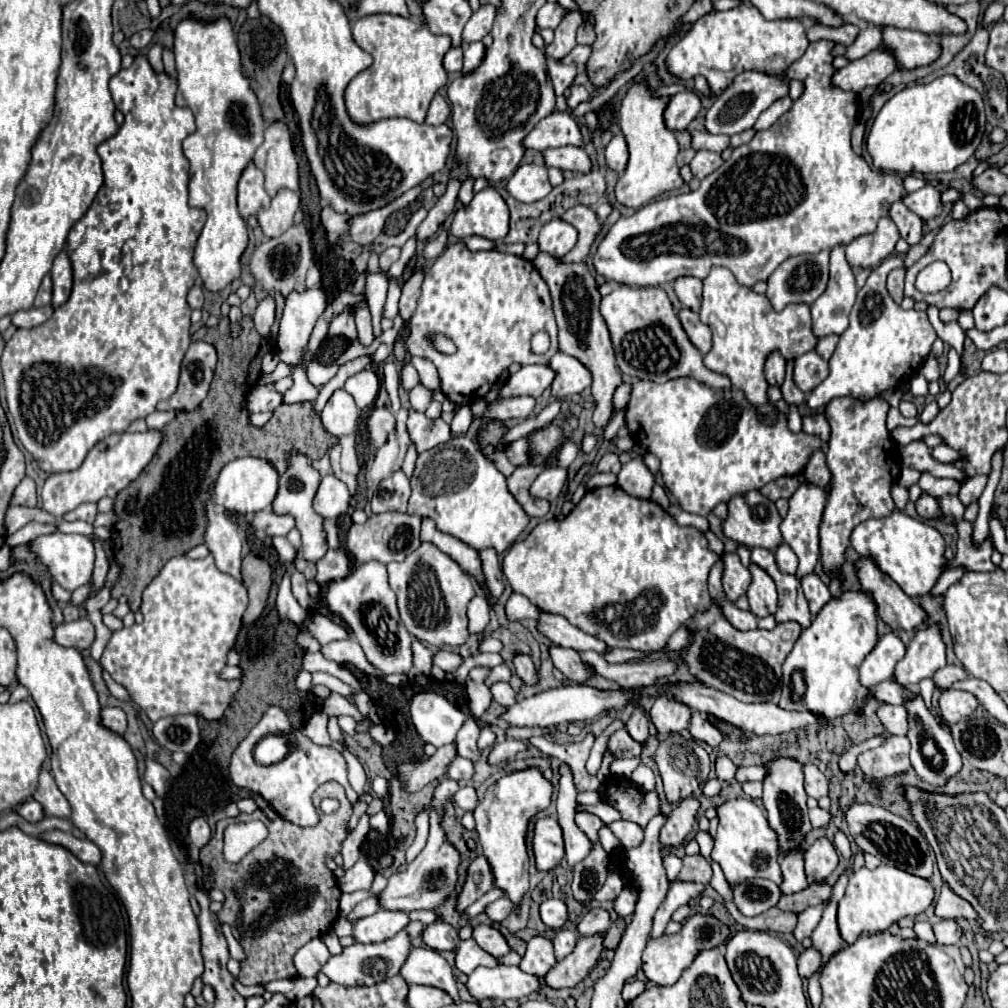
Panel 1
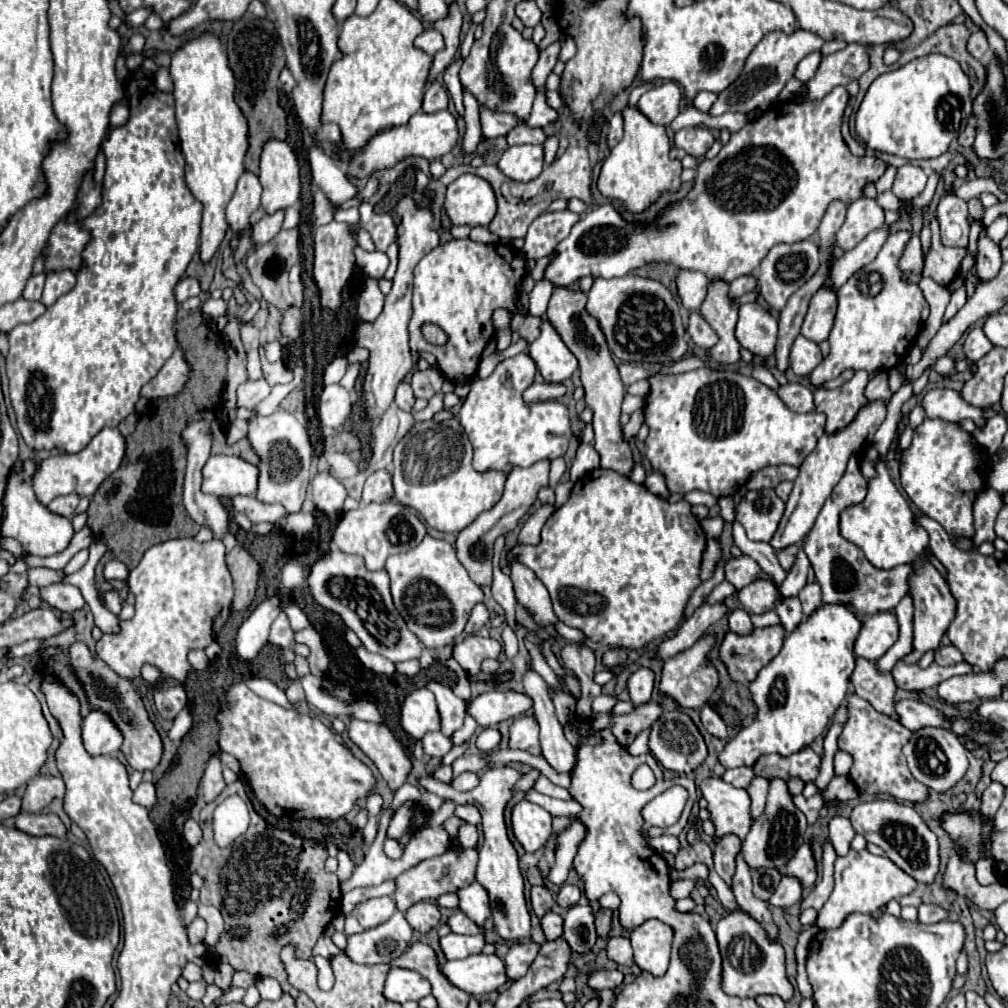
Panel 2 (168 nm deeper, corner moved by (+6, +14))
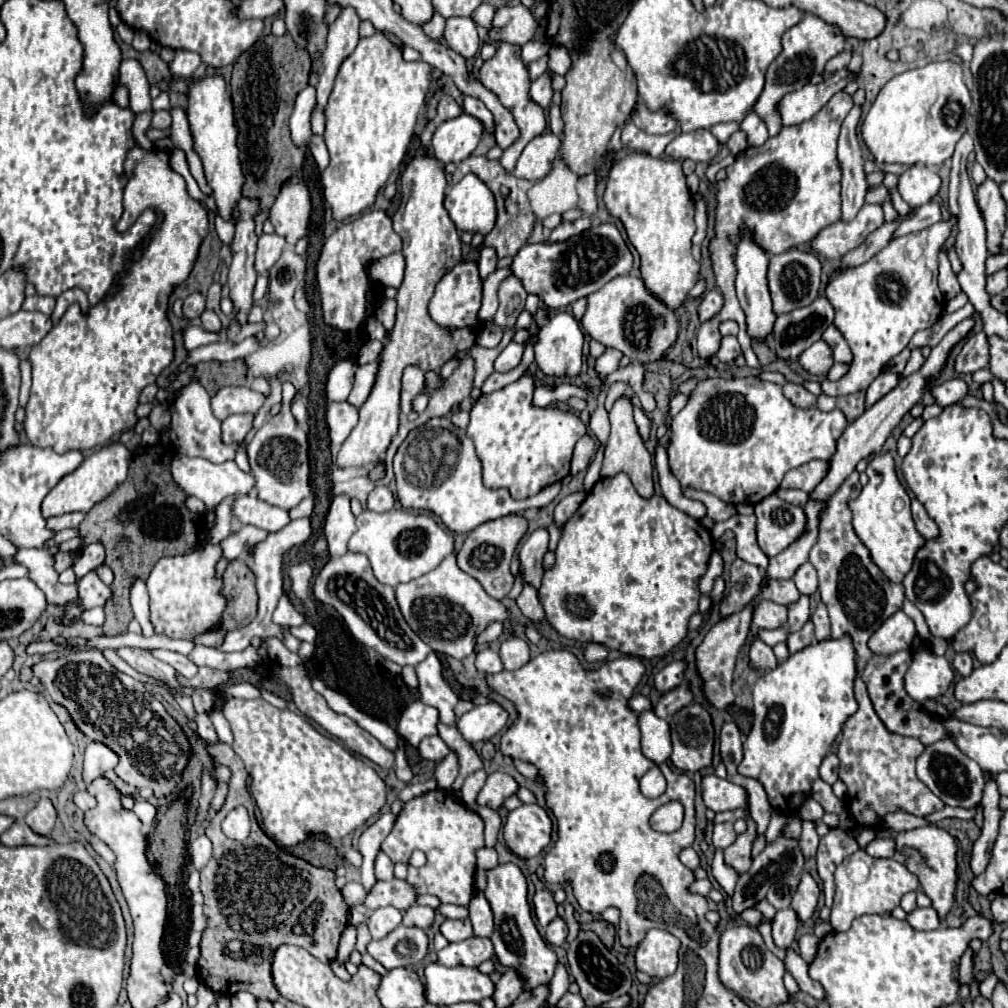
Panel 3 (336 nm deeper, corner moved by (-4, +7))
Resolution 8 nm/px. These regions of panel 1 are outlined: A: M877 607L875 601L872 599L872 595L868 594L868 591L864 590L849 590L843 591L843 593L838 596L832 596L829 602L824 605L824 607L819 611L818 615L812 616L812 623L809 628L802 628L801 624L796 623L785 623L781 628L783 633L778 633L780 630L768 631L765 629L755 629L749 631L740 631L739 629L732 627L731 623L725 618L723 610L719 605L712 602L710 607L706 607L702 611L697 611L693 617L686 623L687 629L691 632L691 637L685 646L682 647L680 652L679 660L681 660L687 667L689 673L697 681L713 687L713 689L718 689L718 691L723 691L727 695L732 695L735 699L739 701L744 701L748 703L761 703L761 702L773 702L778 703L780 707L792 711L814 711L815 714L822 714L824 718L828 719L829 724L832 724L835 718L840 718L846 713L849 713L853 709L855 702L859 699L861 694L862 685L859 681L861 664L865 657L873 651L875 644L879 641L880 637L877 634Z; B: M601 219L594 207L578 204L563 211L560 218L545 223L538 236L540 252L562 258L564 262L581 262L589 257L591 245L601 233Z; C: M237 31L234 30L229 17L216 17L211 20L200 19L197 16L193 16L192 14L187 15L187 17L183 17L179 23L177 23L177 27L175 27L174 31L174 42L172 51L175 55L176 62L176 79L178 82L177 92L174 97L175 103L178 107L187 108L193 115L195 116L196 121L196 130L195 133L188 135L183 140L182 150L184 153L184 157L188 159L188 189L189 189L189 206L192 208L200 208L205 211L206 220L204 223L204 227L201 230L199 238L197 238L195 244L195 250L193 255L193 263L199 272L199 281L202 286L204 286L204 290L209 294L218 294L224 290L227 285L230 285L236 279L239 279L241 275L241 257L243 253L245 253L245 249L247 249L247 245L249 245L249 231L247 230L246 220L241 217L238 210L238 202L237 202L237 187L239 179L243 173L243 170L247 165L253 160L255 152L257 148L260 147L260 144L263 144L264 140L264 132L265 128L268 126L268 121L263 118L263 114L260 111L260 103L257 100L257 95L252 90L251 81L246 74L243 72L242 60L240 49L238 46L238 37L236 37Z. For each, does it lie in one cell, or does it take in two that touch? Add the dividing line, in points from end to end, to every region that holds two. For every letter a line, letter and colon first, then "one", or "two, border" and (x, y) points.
A: two, border (802, 628), (782, 662), (778, 702)
B: two, border (560, 218), (568, 222), (577, 232), (576, 242), (561, 257)
C: one

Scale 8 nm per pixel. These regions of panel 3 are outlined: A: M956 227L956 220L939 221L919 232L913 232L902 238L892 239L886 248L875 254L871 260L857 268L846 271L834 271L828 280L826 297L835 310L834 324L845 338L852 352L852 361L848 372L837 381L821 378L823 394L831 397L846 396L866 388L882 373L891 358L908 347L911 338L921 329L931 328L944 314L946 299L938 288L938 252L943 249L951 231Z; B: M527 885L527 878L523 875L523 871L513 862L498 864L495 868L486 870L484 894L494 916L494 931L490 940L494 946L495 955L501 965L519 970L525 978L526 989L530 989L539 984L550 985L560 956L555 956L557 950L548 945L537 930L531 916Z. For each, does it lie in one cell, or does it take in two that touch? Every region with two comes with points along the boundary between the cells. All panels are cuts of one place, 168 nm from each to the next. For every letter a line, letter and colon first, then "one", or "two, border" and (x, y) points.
A: one
B: one

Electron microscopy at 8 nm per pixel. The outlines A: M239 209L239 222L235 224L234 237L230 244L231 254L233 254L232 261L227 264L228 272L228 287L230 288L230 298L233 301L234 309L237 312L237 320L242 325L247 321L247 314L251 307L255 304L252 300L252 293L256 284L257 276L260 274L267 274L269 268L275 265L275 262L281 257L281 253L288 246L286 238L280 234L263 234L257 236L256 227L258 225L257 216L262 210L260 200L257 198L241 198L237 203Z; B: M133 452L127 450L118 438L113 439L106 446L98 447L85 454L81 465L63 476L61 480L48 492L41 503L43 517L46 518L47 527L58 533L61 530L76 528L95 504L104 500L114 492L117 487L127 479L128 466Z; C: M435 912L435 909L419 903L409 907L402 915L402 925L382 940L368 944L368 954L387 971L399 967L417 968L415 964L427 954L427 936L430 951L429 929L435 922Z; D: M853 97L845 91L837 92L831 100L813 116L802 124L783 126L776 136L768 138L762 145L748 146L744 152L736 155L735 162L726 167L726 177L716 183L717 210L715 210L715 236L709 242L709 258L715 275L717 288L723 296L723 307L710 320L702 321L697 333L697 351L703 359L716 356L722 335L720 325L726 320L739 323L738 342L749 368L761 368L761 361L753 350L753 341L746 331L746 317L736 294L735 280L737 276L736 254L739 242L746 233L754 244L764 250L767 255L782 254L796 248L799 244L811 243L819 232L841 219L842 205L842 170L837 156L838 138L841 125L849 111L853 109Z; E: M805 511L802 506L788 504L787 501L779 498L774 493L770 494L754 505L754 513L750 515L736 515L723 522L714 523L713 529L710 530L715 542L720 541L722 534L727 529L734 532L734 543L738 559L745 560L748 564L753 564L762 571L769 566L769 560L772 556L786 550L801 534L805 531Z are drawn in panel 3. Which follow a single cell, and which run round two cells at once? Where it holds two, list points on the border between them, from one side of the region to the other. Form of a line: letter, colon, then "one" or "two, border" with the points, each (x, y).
A: two, border (258, 237), (253, 256), (253, 267), (257, 275)
B: two, border (85, 513), (80, 510), (69, 511), (46, 519)
C: two, border (401, 925), (420, 927), (428, 932)
D: one
E: two, border (754, 513), (757, 545), (770, 558)

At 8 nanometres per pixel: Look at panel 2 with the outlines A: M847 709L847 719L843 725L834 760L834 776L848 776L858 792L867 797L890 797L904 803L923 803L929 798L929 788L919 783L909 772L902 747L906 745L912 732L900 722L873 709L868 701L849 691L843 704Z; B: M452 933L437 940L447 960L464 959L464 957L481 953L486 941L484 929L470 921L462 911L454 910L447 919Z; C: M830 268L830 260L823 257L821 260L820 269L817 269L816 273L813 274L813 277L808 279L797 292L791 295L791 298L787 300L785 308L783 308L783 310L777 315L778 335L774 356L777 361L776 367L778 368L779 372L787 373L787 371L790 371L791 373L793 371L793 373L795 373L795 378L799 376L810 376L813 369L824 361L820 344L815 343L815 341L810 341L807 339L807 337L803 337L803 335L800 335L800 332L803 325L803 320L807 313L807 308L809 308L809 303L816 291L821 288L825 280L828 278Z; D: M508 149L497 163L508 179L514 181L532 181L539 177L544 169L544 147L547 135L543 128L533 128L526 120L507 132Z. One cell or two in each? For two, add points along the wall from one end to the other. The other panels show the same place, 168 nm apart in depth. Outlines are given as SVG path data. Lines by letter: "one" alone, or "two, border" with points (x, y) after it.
A: two, border (838, 750), (843, 750), (852, 759), (848, 776)
B: two, border (452, 932), (465, 934), (480, 932), (483, 934)
C: two, border (799, 333), (789, 351), (789, 370)
D: two, border (542, 144), (522, 143), (509, 146)

